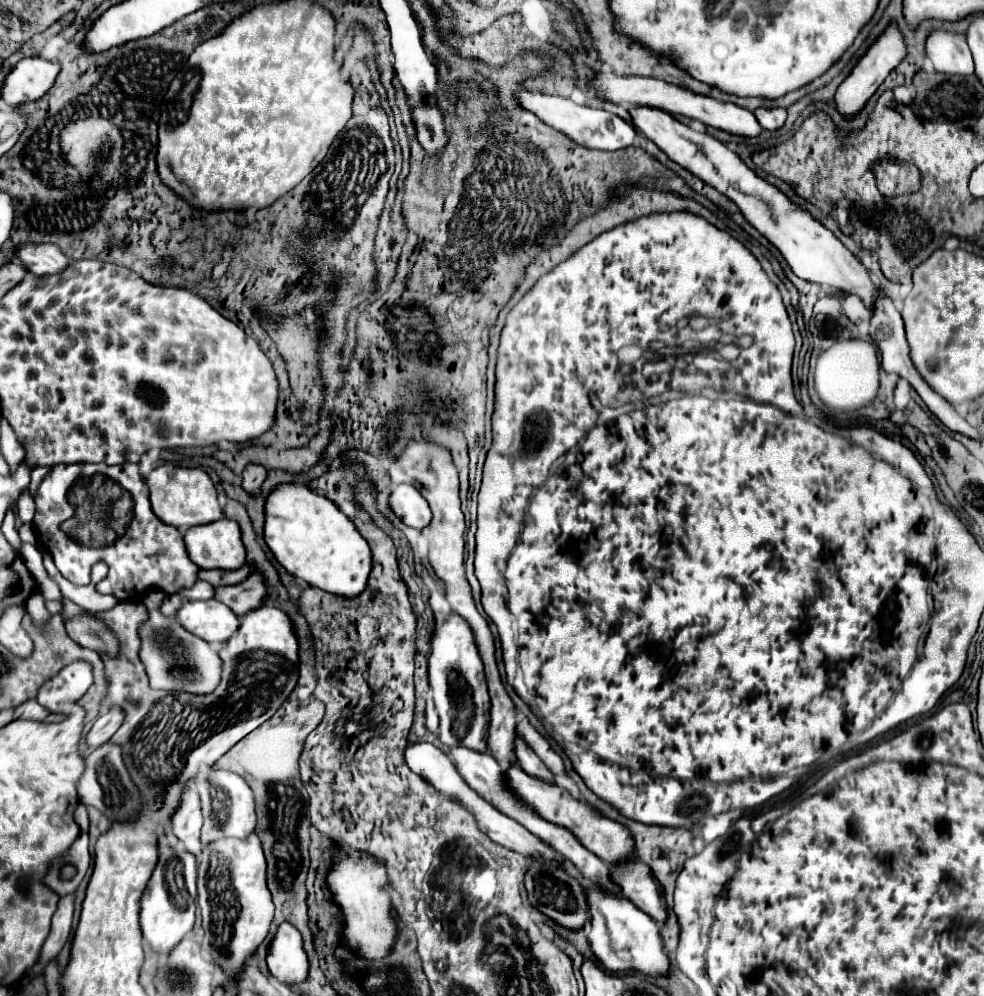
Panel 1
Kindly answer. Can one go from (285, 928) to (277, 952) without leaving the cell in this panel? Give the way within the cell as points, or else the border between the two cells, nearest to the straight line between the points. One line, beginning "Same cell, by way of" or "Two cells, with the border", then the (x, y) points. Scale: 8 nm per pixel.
Same cell, by way of (281, 940)

